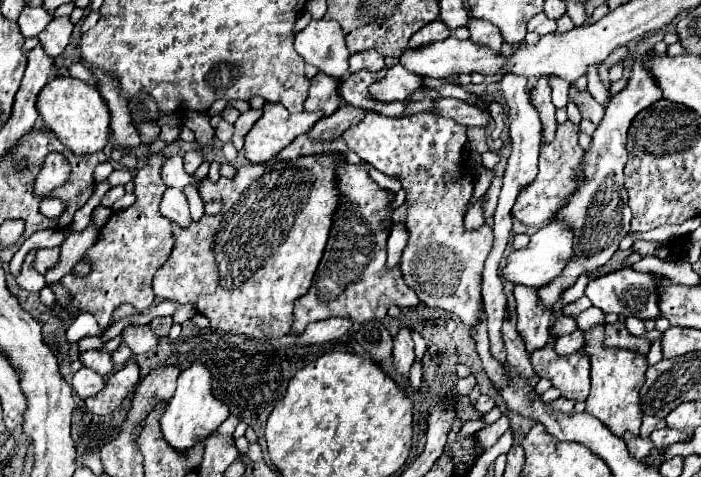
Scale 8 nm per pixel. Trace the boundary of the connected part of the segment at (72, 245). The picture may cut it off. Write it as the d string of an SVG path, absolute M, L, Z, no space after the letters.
M92 220L82 232L68 232L66 240L60 244L58 262L44 274L46 284L56 284L62 276L66 276L80 262L86 250L96 242L96 238L98 238L98 230Z

